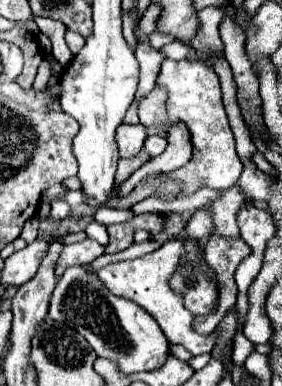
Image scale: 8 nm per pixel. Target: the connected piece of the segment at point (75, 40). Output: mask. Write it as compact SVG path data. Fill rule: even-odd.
M73 31L65 33L65 41L67 41L67 45L69 45L73 55L77 55L83 49L83 45L85 45L85 39L79 33L73 33Z

